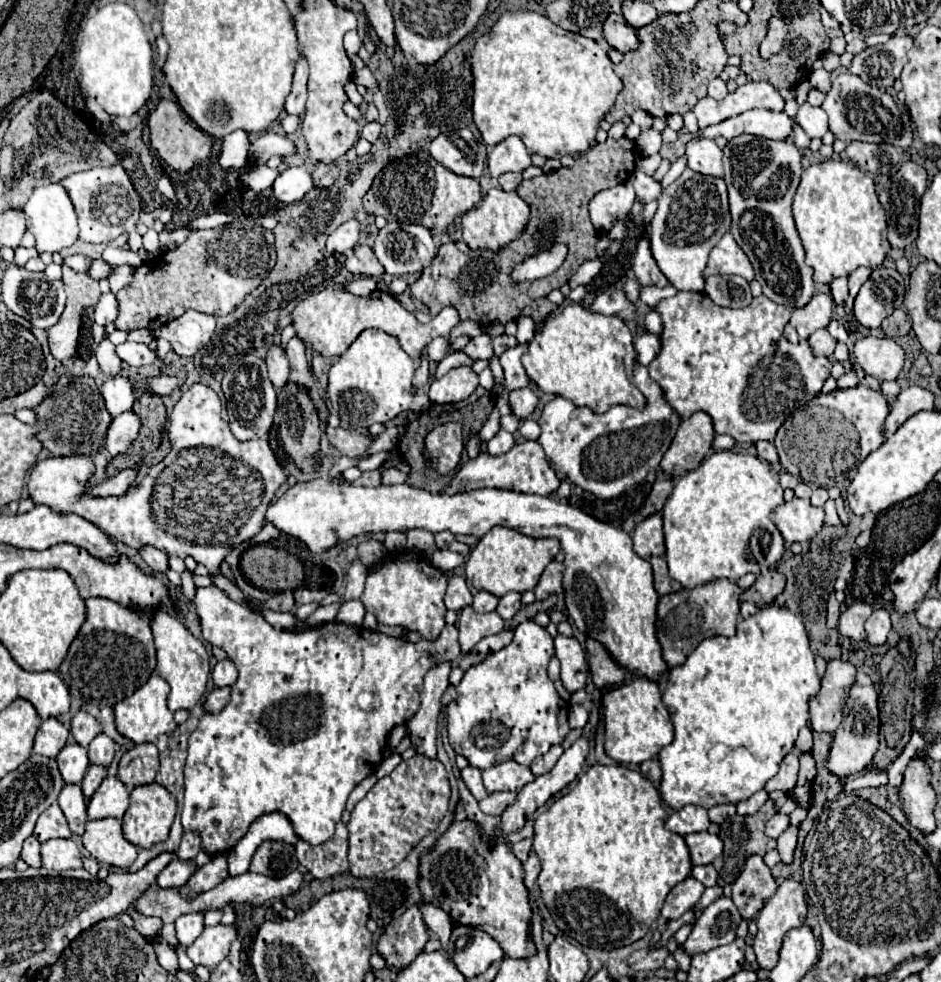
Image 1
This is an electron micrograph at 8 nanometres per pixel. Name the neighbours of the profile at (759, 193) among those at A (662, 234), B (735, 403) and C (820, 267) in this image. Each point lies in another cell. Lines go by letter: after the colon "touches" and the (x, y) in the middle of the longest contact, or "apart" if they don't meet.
A: touches (728, 203)
B: touches (776, 302)
C: touches (804, 258)

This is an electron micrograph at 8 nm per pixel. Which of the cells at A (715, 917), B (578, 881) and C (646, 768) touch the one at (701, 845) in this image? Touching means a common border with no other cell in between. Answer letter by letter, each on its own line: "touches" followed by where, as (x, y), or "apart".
A: apart
B: touches (688, 851)
C: apart

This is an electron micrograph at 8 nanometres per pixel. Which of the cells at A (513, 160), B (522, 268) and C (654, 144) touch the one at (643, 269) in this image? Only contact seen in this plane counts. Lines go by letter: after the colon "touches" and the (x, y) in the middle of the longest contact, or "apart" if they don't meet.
A: apart
B: apart
C: apart

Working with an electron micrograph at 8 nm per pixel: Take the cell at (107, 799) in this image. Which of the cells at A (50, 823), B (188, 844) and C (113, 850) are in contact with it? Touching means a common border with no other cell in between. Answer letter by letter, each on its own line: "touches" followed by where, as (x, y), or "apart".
A: apart
B: apart
C: touches (105, 818)

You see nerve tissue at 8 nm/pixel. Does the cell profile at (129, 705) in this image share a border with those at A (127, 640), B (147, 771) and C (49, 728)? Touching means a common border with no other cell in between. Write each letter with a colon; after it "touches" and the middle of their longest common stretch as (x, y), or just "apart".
A: touches (136, 690)
B: touches (144, 742)
C: apart

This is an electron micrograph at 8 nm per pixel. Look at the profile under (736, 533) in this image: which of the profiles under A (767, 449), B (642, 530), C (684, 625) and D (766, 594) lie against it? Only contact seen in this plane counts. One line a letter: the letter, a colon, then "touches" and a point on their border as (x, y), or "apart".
A: touches (764, 460)
B: touches (663, 534)
C: touches (710, 582)
D: touches (765, 568)

